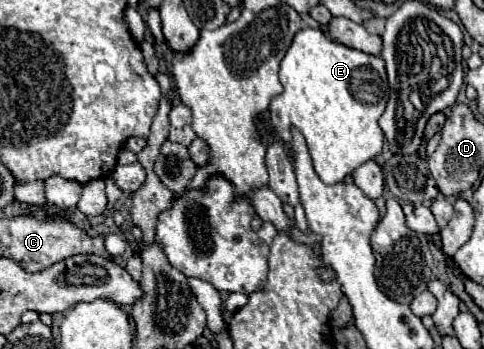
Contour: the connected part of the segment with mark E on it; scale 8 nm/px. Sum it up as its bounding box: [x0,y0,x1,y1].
[269,29,389,185]

